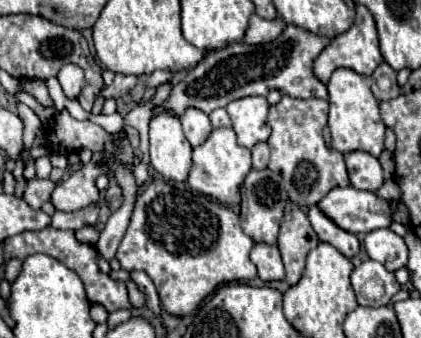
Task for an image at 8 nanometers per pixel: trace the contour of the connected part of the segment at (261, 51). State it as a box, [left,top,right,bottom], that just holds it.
[152,26,328,118]

